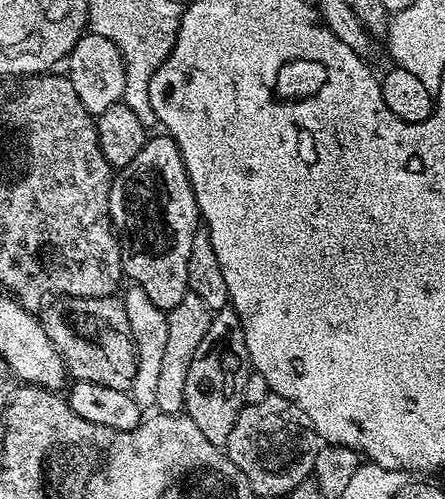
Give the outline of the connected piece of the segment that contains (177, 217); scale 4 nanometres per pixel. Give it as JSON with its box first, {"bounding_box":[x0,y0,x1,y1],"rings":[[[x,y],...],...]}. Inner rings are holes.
{"bounding_box":[109,133,201,312],"rings":[[[159,133],[159,136],[148,138],[147,144],[141,149],[141,153],[137,153],[137,157],[133,157],[133,161],[129,161],[129,165],[118,168],[117,174],[111,180],[111,192],[109,193],[109,213],[111,214],[111,225],[117,232],[119,240],[119,252],[121,253],[121,265],[123,266],[123,274],[134,286],[140,287],[145,291],[150,301],[160,308],[163,312],[171,311],[177,305],[181,305],[181,301],[189,294],[187,289],[187,278],[189,277],[189,249],[193,249],[193,237],[201,230],[201,216],[199,214],[199,206],[195,200],[195,194],[191,188],[191,182],[187,176],[187,170],[183,164],[183,158],[179,152],[179,146],[172,141],[171,136],[166,133]]]}

